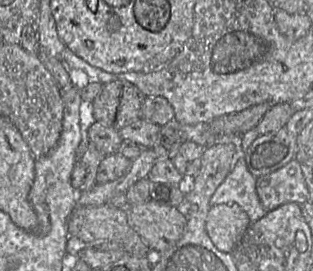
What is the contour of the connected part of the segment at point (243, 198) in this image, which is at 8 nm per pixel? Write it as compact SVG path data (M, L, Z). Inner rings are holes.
M255 128L241 135L235 164L210 200L210 206L226 203L239 205L251 222L261 219L268 213L256 192L257 178L248 170L245 161L246 150L258 136Z

